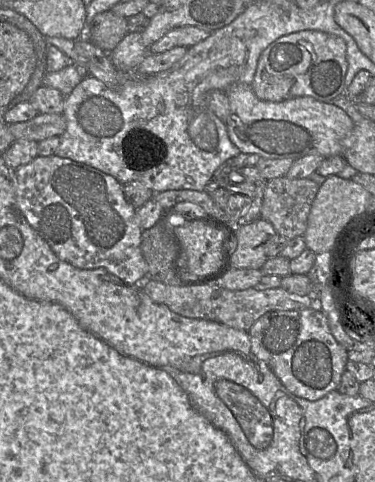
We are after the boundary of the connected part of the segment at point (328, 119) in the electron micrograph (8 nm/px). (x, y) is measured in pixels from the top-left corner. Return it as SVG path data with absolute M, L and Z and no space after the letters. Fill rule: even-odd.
M236 83L226 90L230 104L230 114L226 120L228 136L242 153L257 154L265 159L298 160L308 155L321 155L325 158L342 155L343 139L354 127L354 121L340 107L313 97L293 97L279 102L257 98L252 85Z

